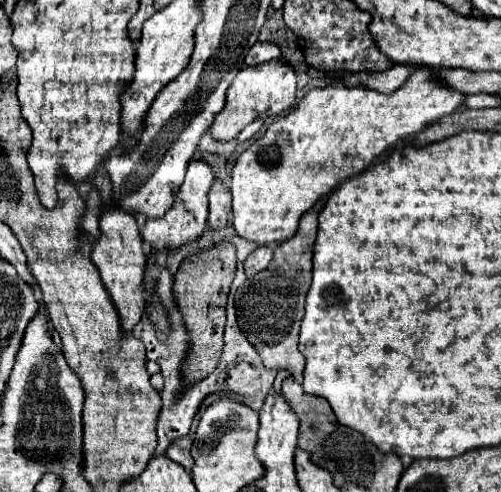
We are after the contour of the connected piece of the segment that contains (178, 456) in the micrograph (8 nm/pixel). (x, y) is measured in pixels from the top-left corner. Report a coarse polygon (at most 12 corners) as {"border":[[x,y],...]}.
{"border":[[177,437],[167,455],[191,471],[191,437]]}

